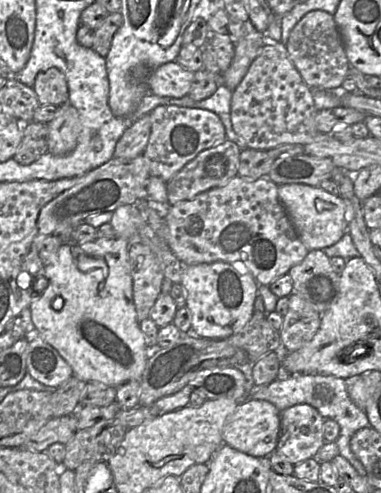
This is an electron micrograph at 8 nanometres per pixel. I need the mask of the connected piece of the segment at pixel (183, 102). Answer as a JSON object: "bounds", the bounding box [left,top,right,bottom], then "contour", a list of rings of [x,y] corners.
{"bounds":[169,83,246,149],"contour":[[[220,83],[216,91],[206,99],[195,101],[188,95],[180,98],[171,98],[169,104],[182,107],[193,107],[210,110],[221,119],[226,132],[226,138],[235,142],[240,149],[246,148],[244,141],[235,133],[231,124],[231,98],[232,90]]]}

